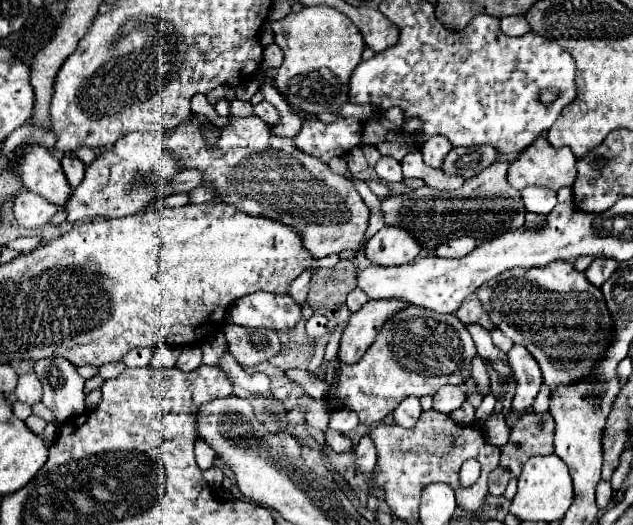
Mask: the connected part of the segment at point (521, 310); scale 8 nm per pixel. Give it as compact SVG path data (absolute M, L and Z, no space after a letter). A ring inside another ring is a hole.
M552 261L544 267L508 269L484 283L476 295L480 295L480 301L498 329L536 355L544 373L544 383L550 389L584 377L612 339L612 321L602 291L592 287L592 283L584 279L584 273L578 273L568 261Z

